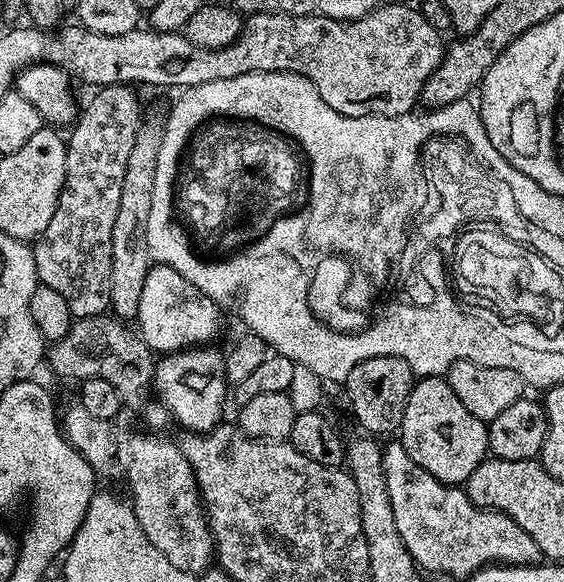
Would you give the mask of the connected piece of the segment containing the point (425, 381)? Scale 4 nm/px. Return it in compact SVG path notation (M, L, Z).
M443 376L416 379L409 402L405 402L405 418L401 418L397 440L421 470L429 470L442 484L466 485L469 474L489 456L488 425L465 410L465 402L457 398Z

